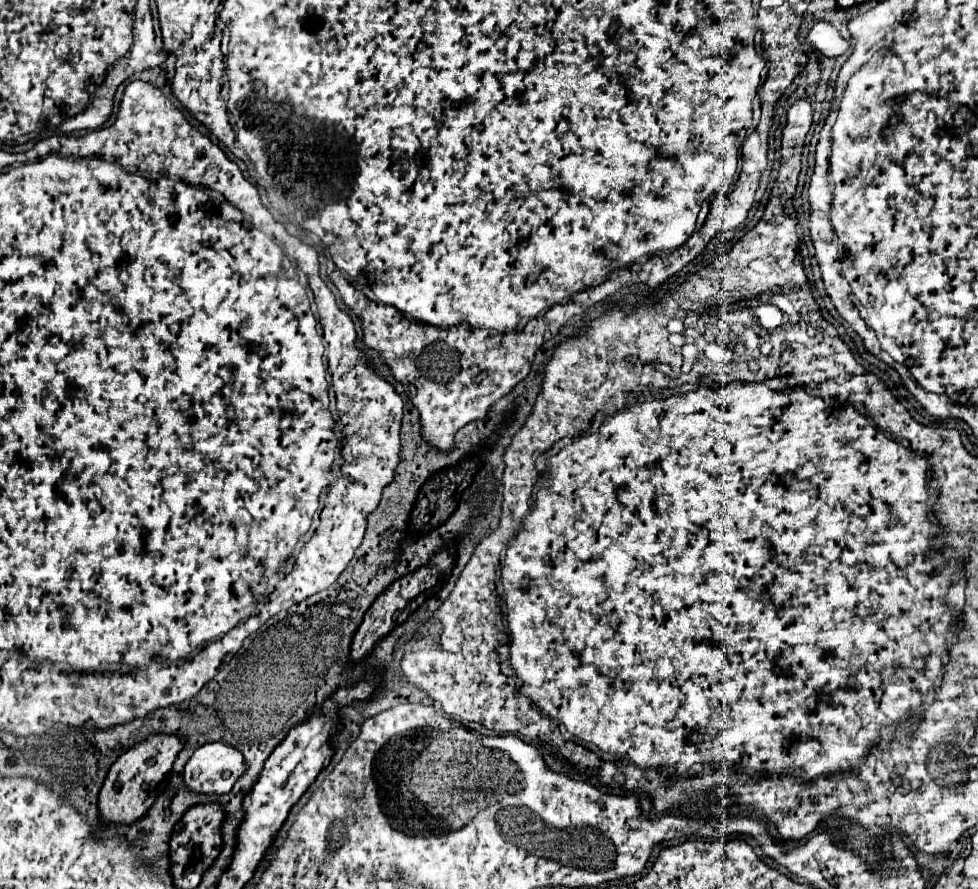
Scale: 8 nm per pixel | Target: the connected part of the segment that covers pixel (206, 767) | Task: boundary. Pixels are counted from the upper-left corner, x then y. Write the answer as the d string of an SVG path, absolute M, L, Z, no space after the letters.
M226 742L200 746L184 768L186 786L200 794L226 794L246 772L242 752Z

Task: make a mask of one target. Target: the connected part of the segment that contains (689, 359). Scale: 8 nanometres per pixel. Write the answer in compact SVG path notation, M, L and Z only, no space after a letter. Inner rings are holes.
M695 342L691 344L685 344L685 348L682 348L682 355L684 359L682 372L685 372L685 370L689 369L689 365L690 365L690 370L692 369L693 365L696 362L696 357L698 353L699 353L698 348ZM690 346L692 346L692 348Z

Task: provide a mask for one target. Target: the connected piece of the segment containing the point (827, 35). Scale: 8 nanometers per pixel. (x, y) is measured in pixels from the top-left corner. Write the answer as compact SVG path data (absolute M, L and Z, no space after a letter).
M816 22L808 34L810 44L826 58L836 58L848 50L848 42L840 36L840 32L828 22Z

